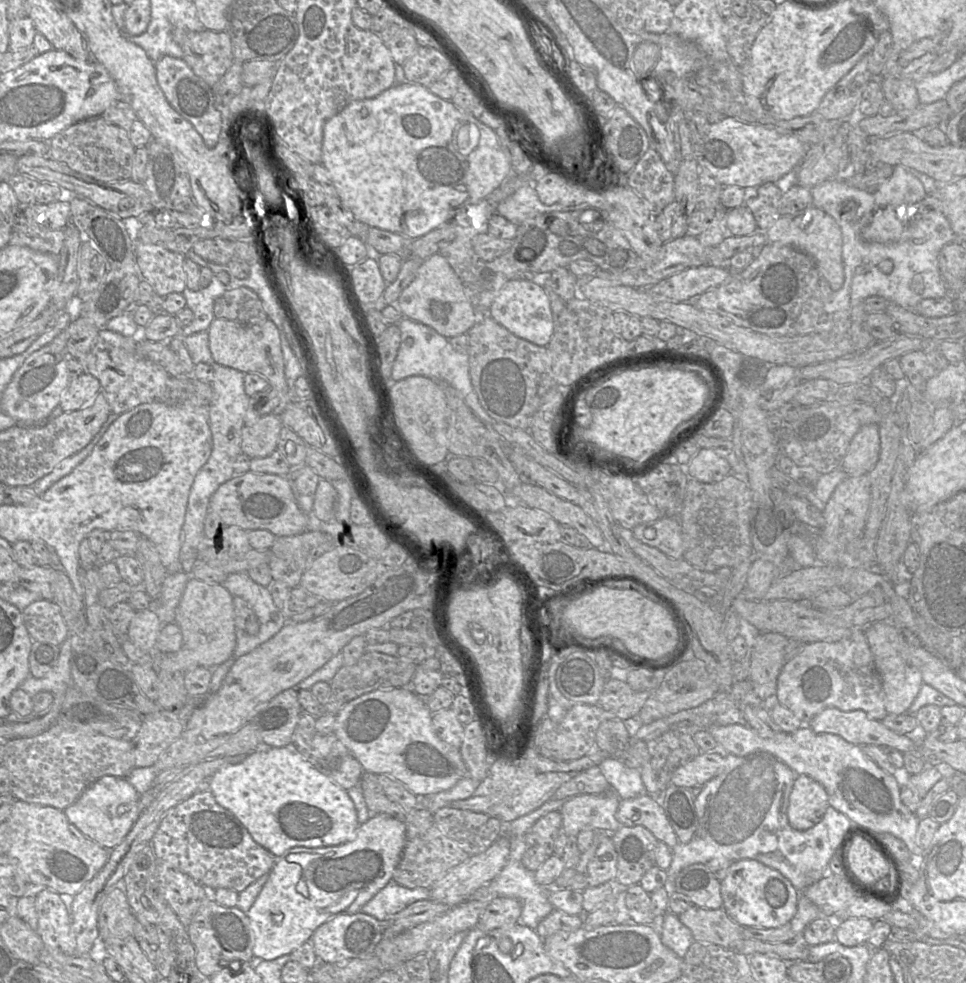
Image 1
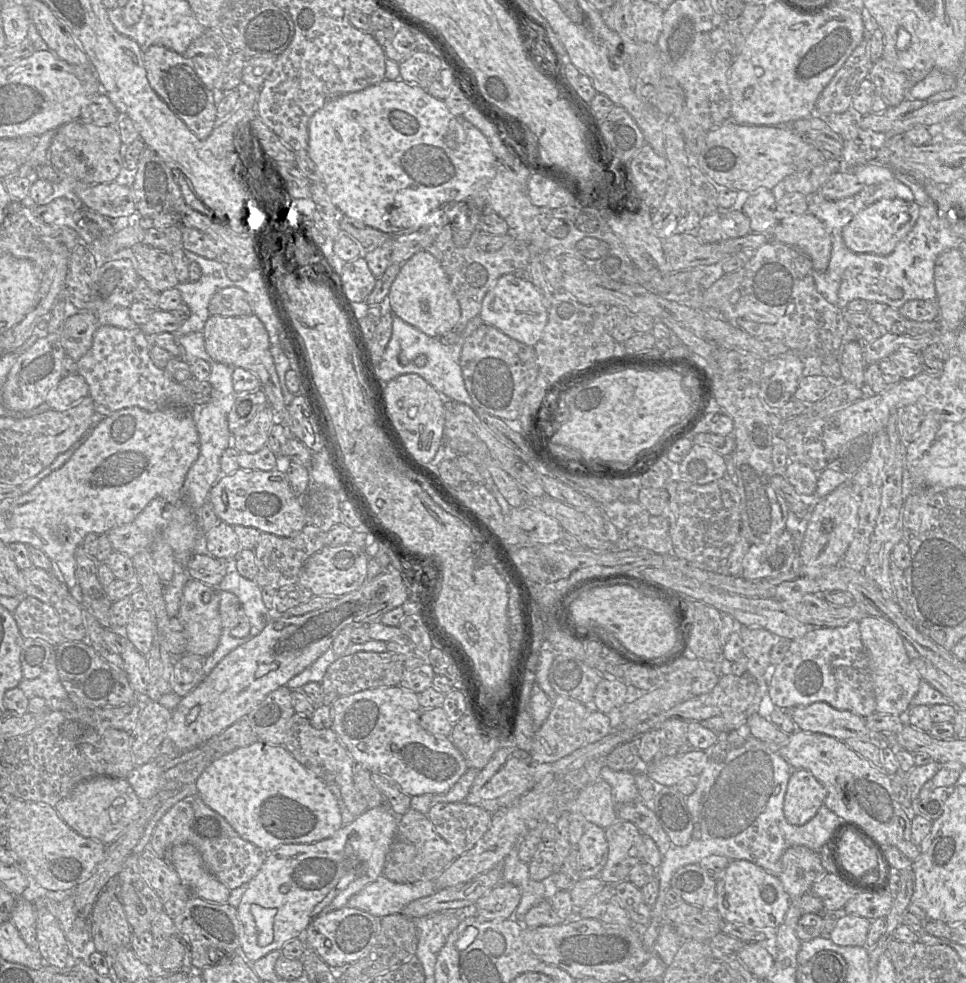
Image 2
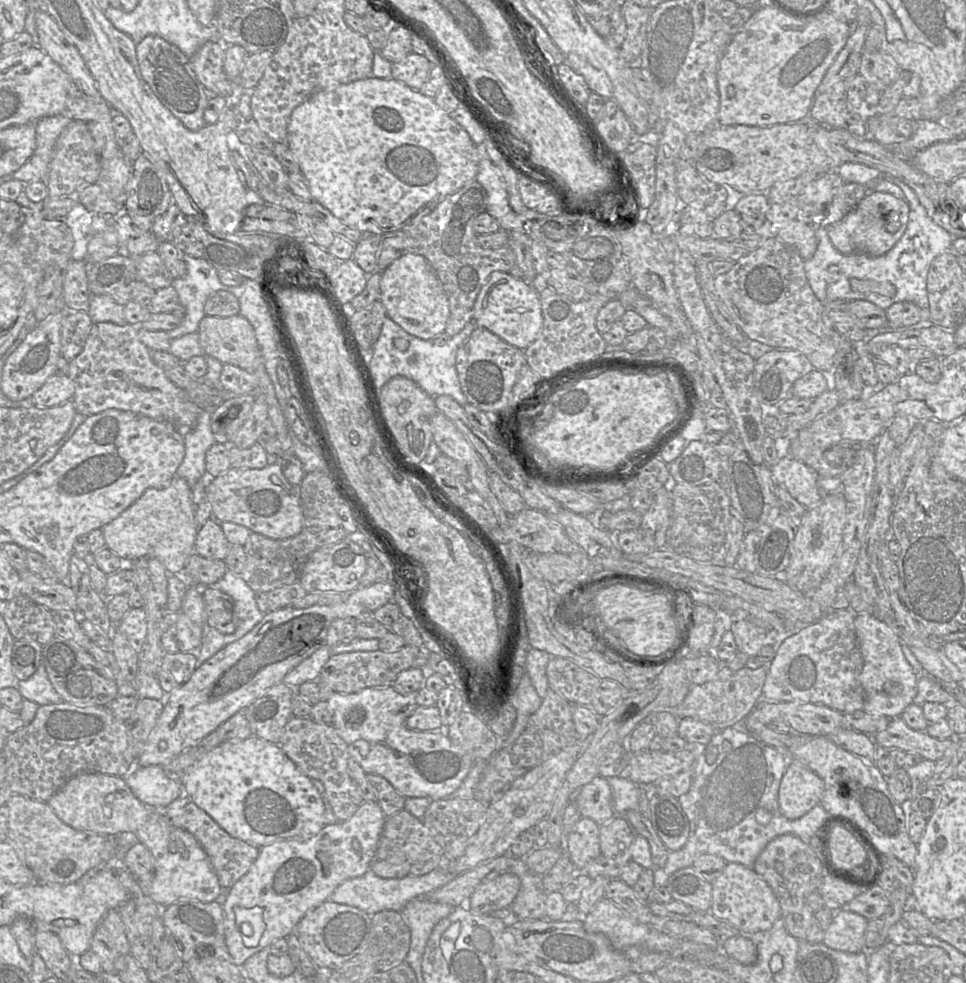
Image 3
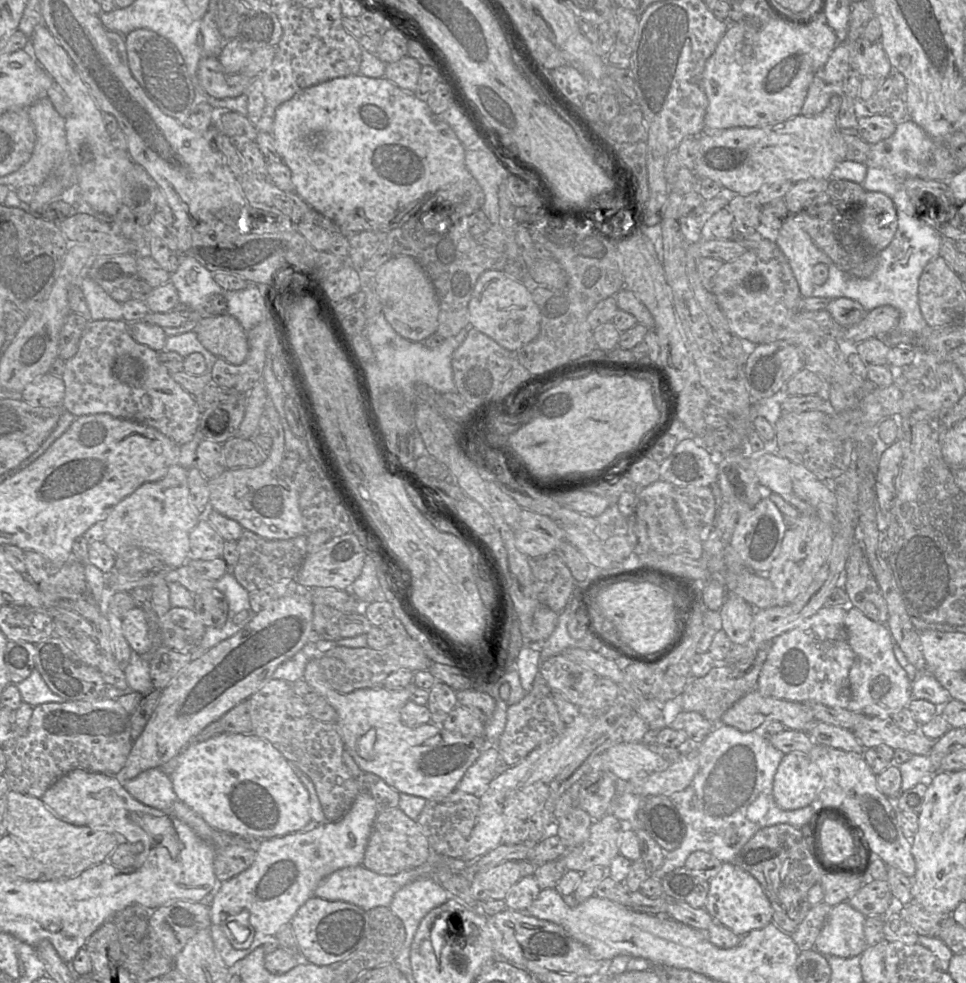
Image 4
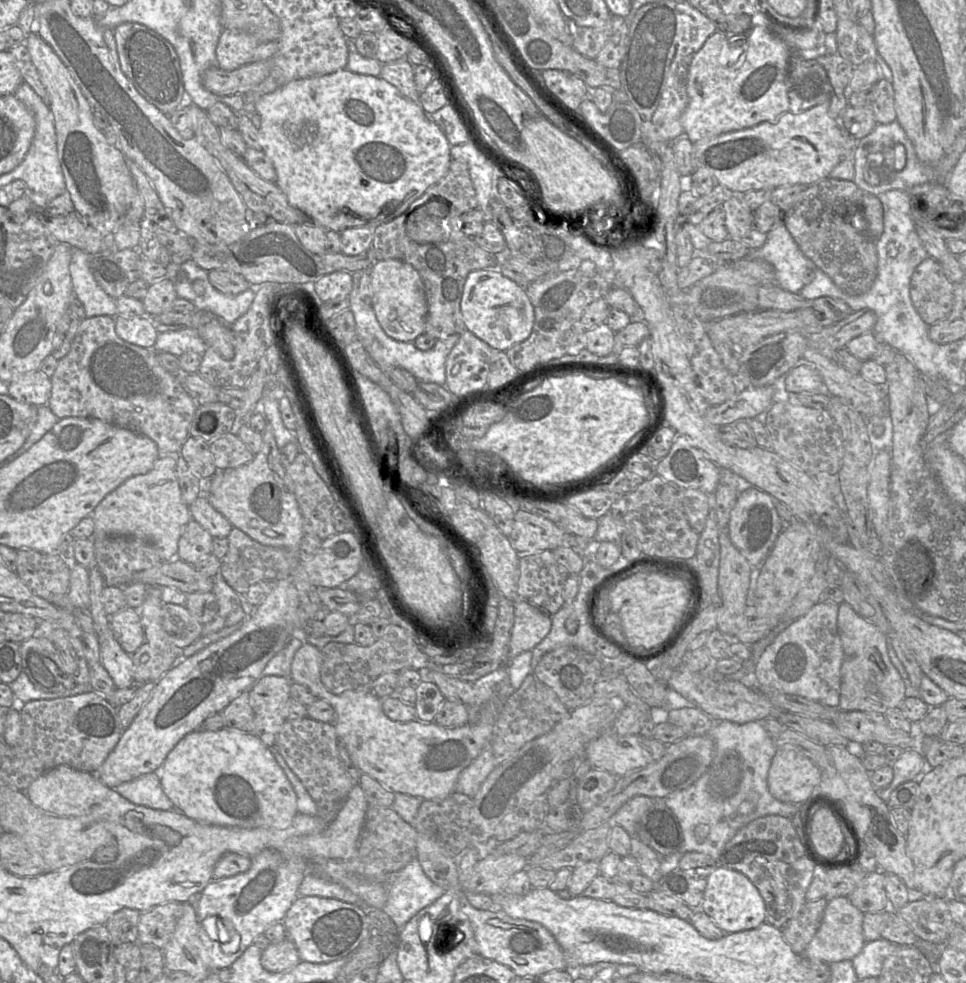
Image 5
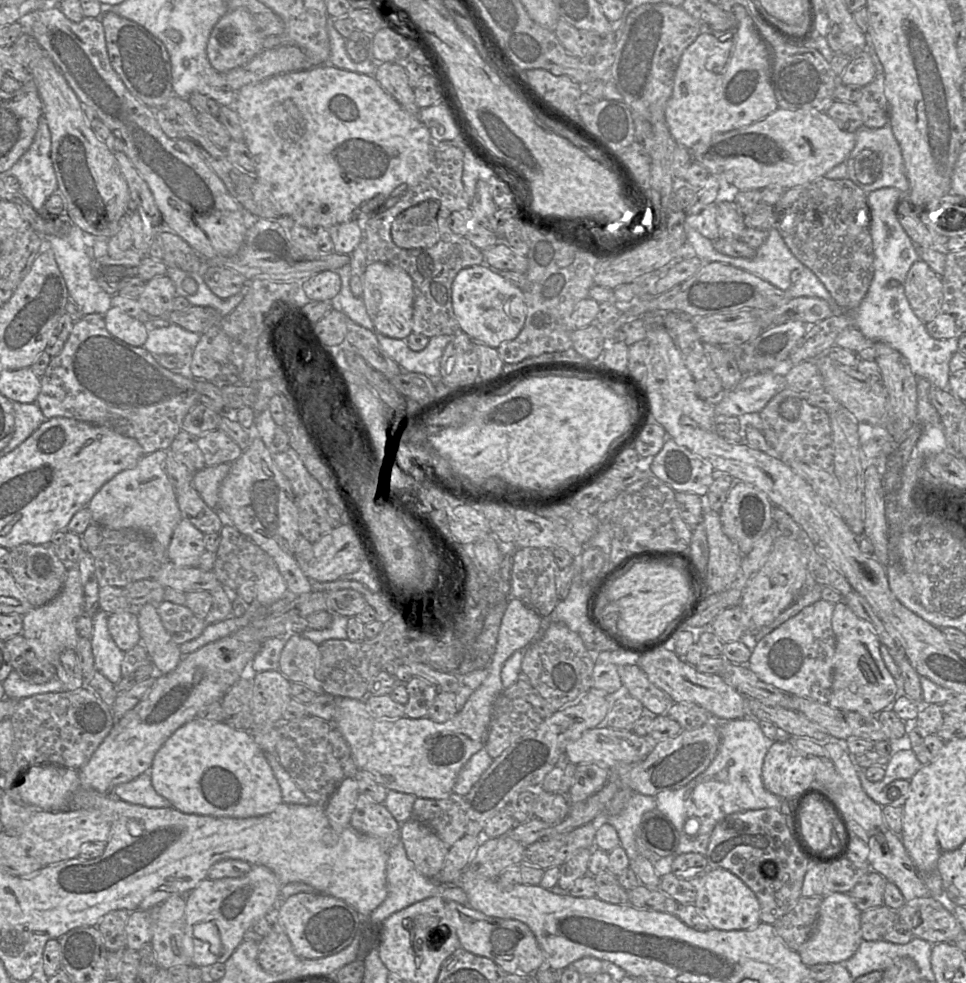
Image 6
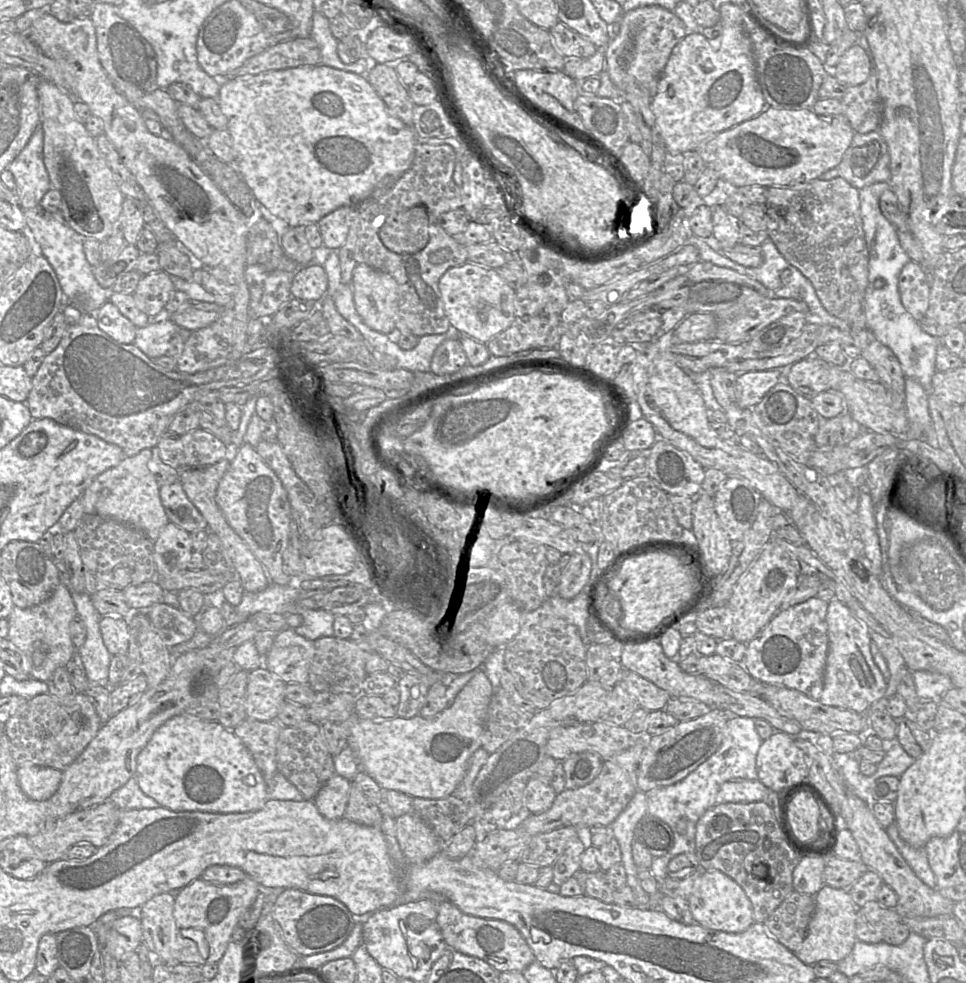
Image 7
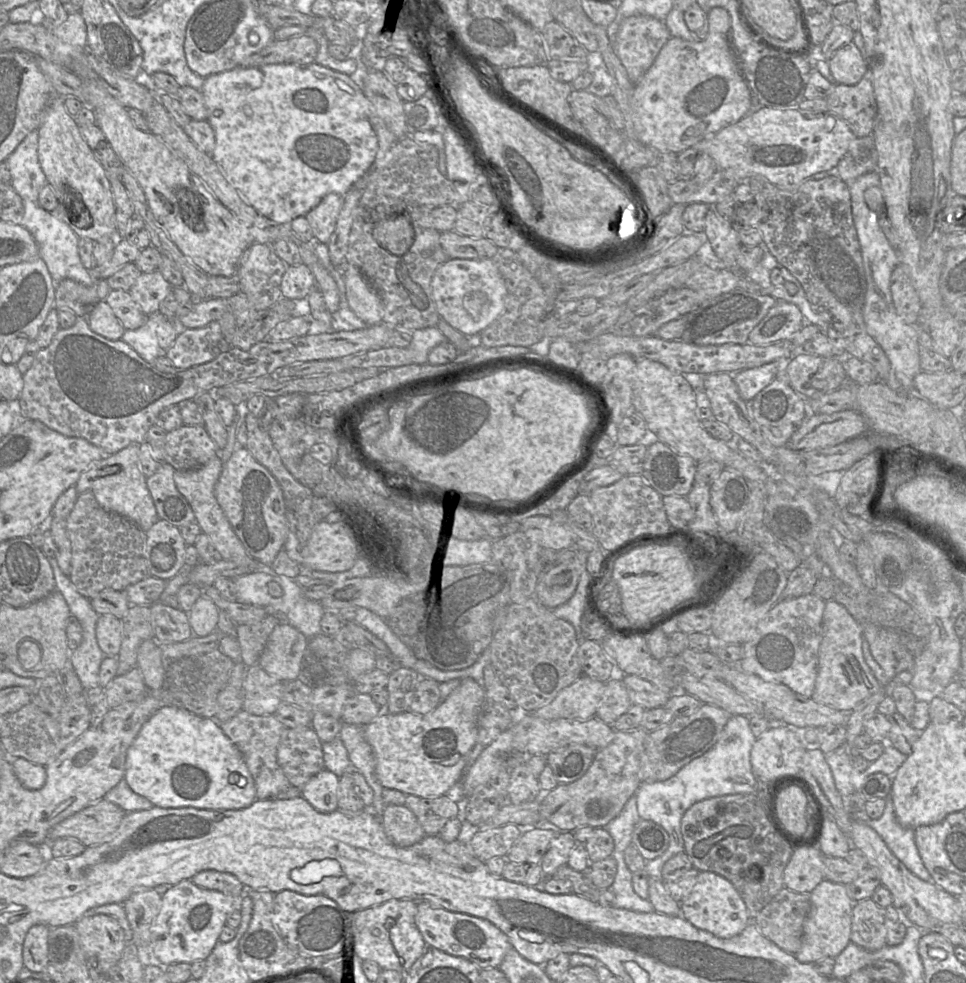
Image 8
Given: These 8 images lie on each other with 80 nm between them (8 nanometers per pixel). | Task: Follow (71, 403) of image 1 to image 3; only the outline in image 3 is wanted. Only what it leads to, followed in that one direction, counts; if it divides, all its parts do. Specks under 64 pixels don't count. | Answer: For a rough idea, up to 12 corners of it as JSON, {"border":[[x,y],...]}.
{"border":[[52,375],[30,399],[37,408],[71,401],[69,376]]}

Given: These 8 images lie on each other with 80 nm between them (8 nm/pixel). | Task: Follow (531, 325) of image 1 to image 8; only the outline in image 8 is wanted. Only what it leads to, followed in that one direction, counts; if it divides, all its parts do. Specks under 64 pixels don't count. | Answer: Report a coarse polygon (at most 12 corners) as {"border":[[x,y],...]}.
{"border":[[448,259],[434,273],[441,319],[478,336],[508,294],[492,259]]}

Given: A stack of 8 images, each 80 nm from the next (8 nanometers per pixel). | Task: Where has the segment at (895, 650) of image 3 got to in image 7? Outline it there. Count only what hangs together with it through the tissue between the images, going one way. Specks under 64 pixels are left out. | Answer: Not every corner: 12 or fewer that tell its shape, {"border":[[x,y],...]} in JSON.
{"border":[[828,602],[819,702],[866,713],[885,695],[867,626]]}

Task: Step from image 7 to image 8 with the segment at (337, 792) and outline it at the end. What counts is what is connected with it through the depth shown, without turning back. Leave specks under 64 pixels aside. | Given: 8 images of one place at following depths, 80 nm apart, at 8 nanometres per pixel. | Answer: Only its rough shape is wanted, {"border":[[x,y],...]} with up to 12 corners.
{"border":[[323,769],[300,794],[317,811],[338,809],[336,774]]}

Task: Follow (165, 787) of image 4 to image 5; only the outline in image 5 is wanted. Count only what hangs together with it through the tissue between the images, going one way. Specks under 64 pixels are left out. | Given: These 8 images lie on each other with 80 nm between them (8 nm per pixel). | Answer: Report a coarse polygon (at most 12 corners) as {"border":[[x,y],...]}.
{"border":[[155,771],[114,787],[130,802],[173,810]]}

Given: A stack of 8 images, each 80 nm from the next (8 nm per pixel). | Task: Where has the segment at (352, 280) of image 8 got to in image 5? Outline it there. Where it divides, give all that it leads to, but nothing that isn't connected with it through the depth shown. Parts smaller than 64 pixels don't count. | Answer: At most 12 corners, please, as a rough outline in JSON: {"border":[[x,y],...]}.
{"border":[[390,259],[370,268],[372,308],[392,339],[425,331],[419,273]]}

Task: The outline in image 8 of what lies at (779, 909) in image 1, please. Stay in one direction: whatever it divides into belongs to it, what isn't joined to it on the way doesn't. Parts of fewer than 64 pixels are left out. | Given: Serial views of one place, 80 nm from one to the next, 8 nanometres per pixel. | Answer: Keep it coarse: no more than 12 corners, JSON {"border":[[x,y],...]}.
{"border":[[700,871],[680,915],[719,938],[751,919],[725,877]]}

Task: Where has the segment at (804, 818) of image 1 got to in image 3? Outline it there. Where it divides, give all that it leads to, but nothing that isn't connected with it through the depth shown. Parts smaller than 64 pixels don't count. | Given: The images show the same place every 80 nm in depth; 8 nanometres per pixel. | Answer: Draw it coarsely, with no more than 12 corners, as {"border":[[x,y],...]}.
{"border":[[791,759],[778,789],[781,814],[820,803],[822,779]]}

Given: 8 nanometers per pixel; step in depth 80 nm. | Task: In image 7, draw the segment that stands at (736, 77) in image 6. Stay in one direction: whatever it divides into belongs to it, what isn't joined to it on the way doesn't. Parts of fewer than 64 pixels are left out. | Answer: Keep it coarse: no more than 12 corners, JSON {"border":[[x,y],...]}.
{"border":[[744,10],[673,48],[652,97],[668,152],[766,108]]}

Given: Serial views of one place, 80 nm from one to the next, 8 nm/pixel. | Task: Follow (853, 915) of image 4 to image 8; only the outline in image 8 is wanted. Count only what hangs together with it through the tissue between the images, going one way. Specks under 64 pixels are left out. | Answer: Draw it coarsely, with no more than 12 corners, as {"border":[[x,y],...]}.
{"border":[[822,880],[809,894],[802,963],[835,958],[850,943],[854,902]]}

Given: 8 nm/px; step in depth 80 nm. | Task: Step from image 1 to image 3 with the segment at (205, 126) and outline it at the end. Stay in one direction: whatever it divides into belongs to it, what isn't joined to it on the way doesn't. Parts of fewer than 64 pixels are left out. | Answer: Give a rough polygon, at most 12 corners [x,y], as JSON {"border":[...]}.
{"border":[[148,35],[136,44],[140,73],[189,130],[206,123],[210,98],[191,61]]}

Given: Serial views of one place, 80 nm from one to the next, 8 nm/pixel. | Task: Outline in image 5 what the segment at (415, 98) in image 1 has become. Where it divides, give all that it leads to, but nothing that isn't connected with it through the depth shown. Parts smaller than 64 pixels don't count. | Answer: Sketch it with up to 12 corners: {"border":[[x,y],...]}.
{"border":[[344,68],[260,97],[275,184],[376,229],[447,174],[418,102]]}

